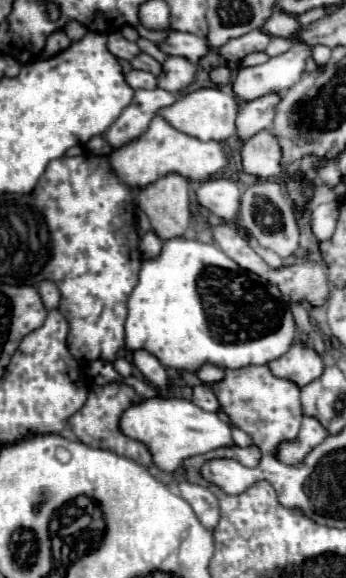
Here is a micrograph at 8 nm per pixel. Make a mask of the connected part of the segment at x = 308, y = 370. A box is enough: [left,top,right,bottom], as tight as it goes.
[268,337,324,387]

